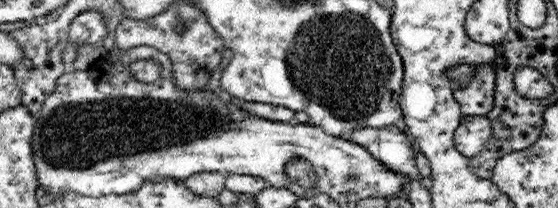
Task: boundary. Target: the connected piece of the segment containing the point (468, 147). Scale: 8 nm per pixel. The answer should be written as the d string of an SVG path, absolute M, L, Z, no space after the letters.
M475 117L468 121L462 118L461 126L455 131L455 147L465 156L476 156L484 147L492 134L491 122L485 118Z

